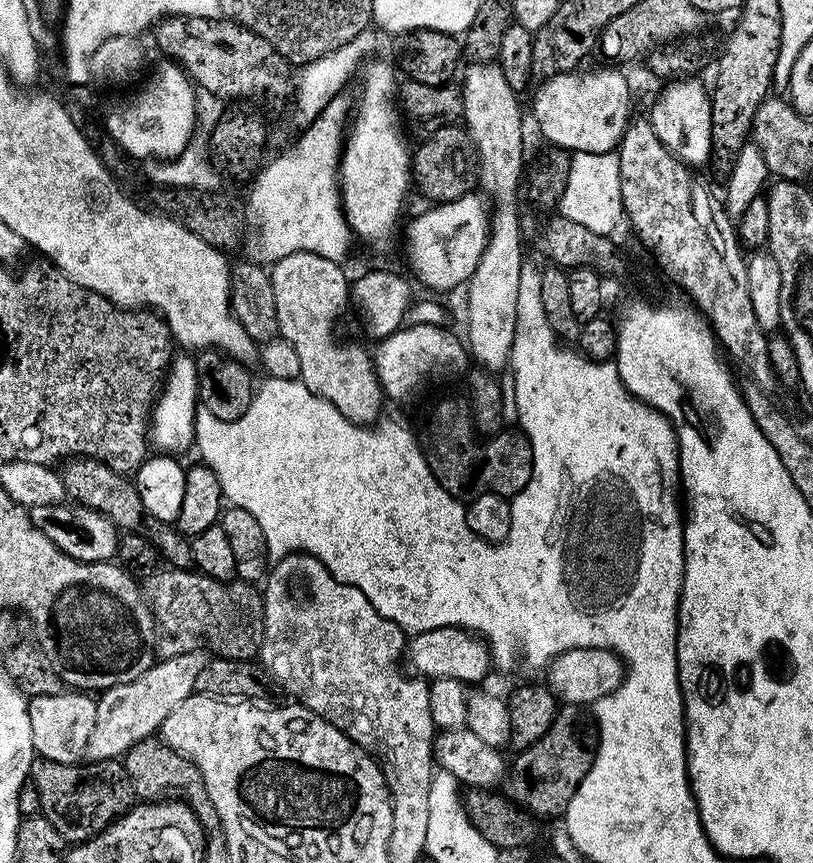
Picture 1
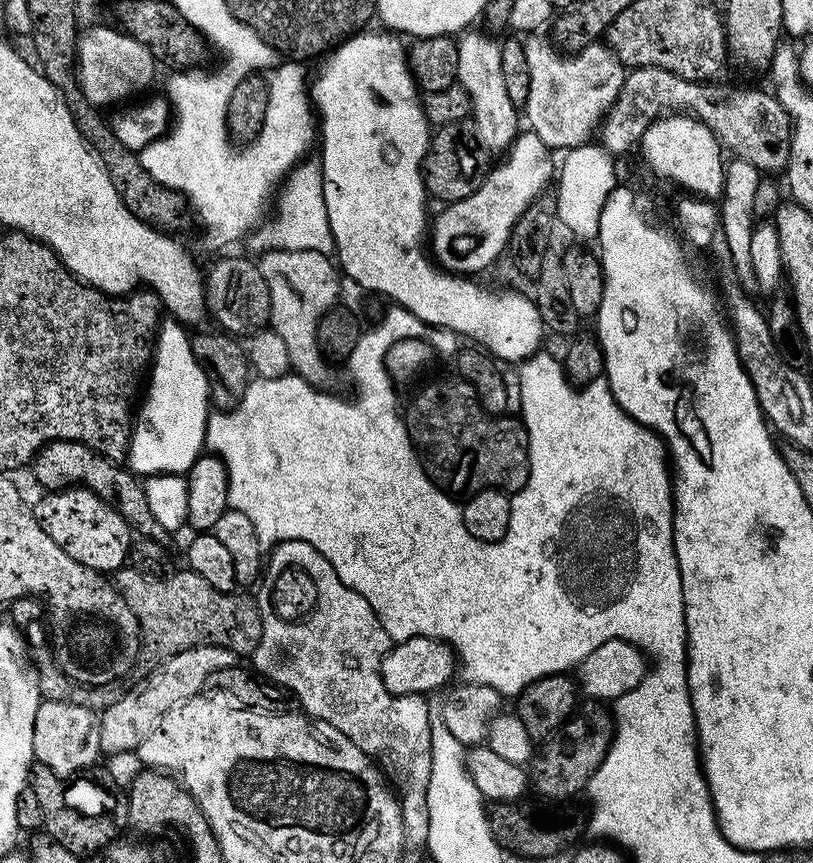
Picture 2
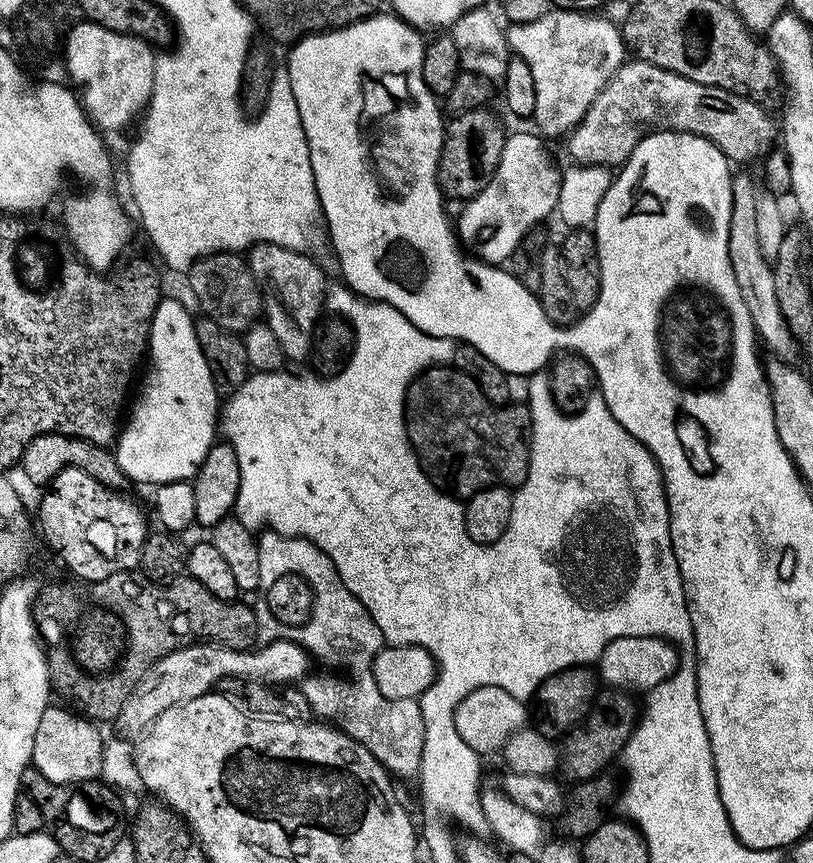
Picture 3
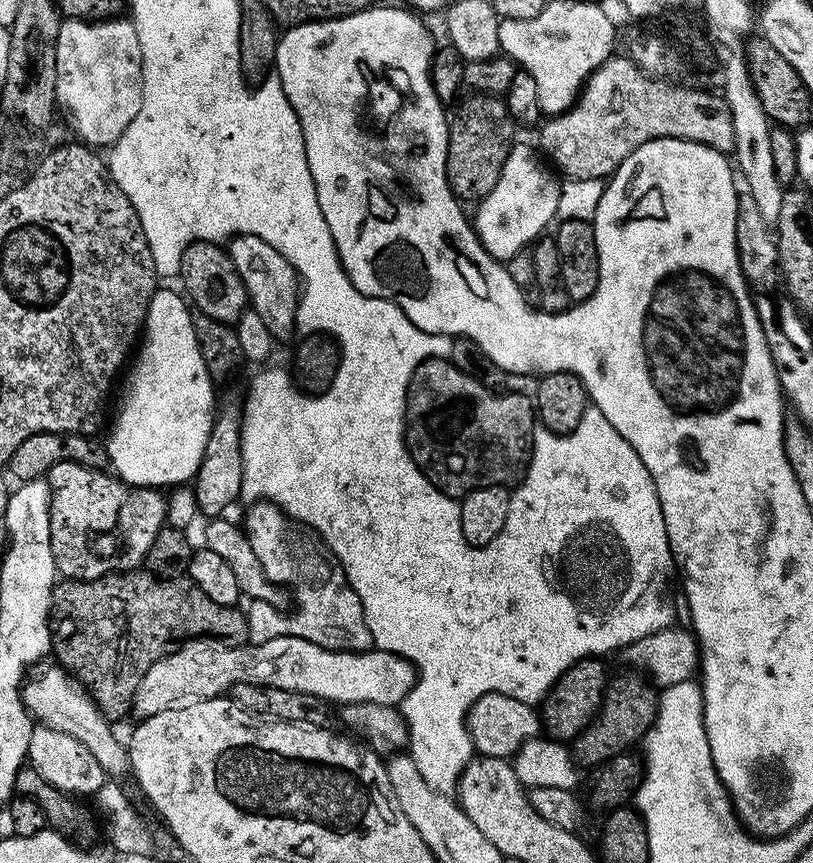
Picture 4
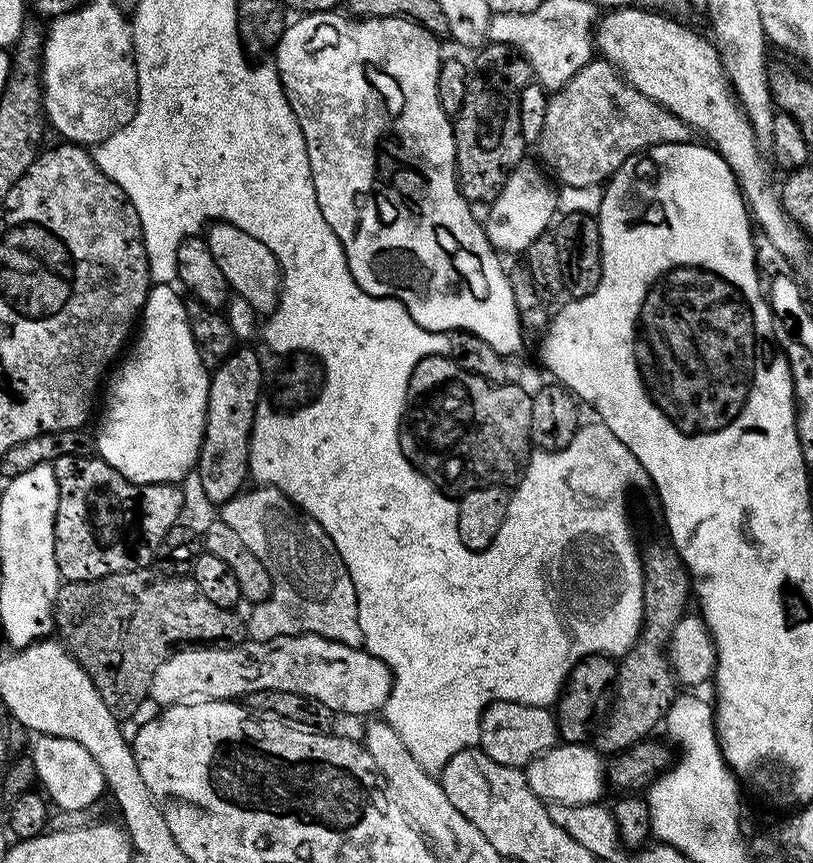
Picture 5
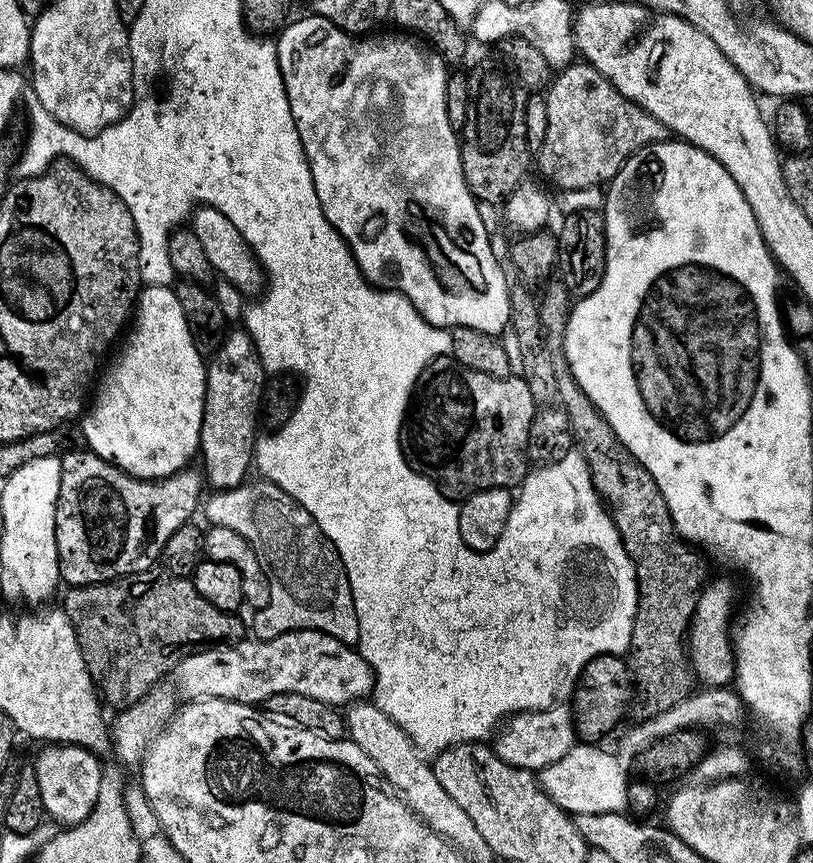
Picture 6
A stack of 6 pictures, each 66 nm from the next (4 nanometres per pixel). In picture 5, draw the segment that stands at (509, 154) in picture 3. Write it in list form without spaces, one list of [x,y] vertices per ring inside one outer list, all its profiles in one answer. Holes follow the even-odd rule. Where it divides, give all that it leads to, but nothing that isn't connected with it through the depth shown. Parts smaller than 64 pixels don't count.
[[[521,162],[506,178],[502,190],[487,209],[486,231],[493,248],[504,252],[527,253],[530,245],[549,231],[557,215],[557,189],[552,189],[553,181],[543,171],[539,172],[529,162]]]

